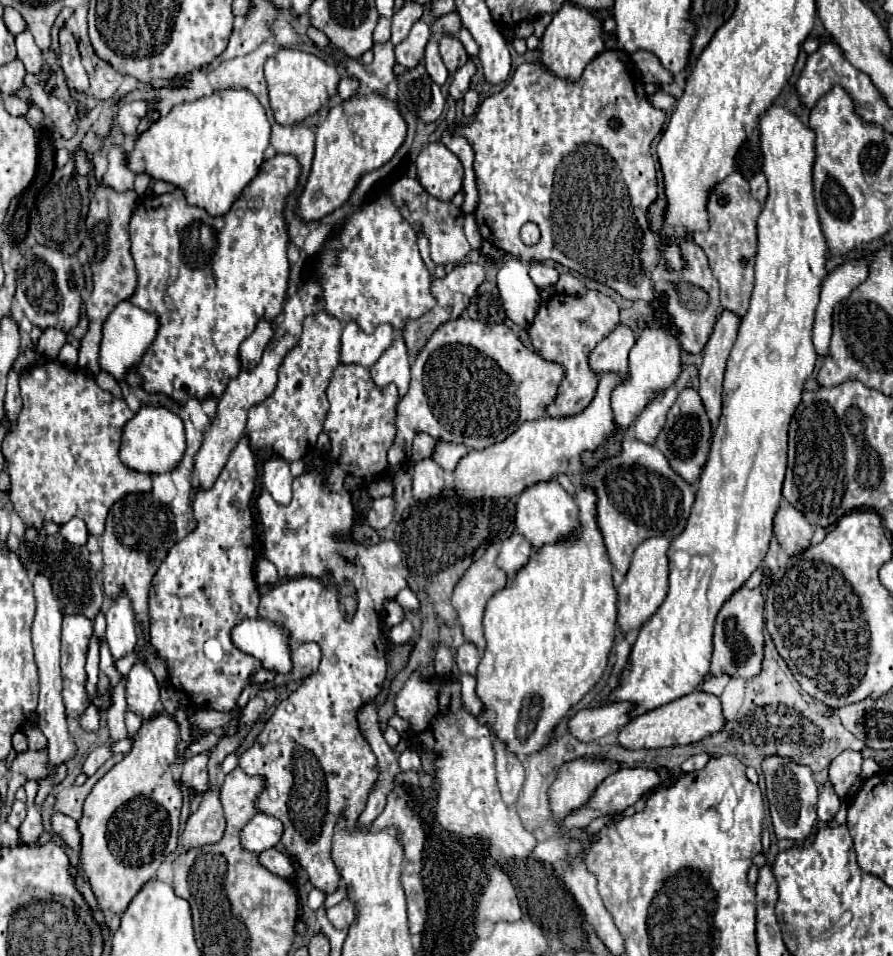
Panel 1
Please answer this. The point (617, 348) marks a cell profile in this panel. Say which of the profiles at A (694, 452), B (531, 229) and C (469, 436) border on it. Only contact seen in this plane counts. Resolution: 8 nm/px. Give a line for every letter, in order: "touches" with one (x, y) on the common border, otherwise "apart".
A: apart
B: apart
C: apart

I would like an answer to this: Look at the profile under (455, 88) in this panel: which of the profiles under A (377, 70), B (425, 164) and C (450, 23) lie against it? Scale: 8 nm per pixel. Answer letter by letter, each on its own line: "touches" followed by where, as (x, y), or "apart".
A: apart
B: apart
C: apart

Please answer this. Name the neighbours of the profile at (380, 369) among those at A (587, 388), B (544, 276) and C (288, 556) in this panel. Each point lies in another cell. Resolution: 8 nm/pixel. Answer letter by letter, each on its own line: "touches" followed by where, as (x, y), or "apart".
A: apart
B: apart
C: touches (385, 386)

